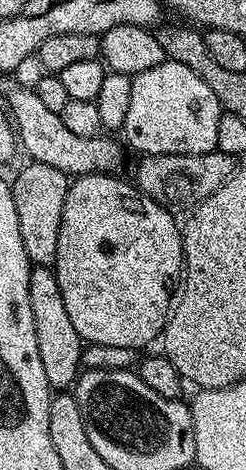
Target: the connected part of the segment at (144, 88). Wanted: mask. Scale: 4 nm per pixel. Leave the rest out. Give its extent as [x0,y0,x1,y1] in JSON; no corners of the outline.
[122,59,222,156]

